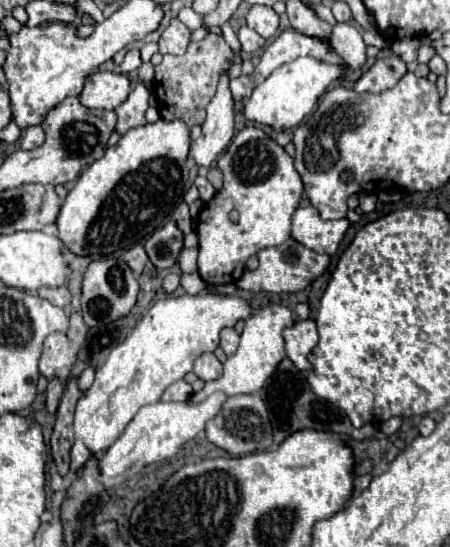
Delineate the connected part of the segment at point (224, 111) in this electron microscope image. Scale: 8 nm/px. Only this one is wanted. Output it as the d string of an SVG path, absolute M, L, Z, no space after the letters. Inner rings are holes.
M233 56L229 68L219 76L217 94L207 106L207 118L201 126L201 136L191 142L191 156L199 166L213 166L219 154L227 148L233 138L233 98L229 82L241 76L241 56Z

